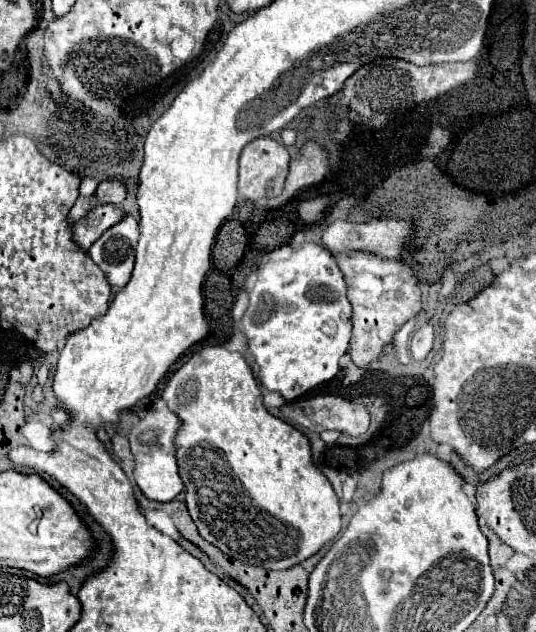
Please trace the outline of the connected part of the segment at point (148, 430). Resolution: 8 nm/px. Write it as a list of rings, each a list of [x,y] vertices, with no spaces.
[[[162,408],[162,410],[148,412],[128,434],[132,452],[136,458],[134,478],[136,478],[136,484],[140,486],[140,490],[150,500],[168,502],[184,490],[184,484],[178,474],[178,464],[176,464],[176,446],[174,446],[176,430],[180,430],[180,418],[176,418],[176,414],[172,414],[172,410]]]

